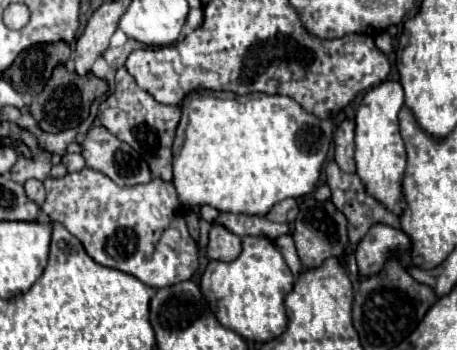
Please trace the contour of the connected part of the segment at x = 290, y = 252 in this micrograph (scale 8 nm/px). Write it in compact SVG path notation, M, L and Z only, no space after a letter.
M286 233L286 235L280 235L278 239L276 239L276 247L280 249L280 253L284 255L284 261L288 263L288 267L290 267L290 271L292 271L292 275L294 277L298 277L304 269L302 269L302 265L300 265L300 261L298 261L298 255L296 255L296 247L294 247L294 239Z

